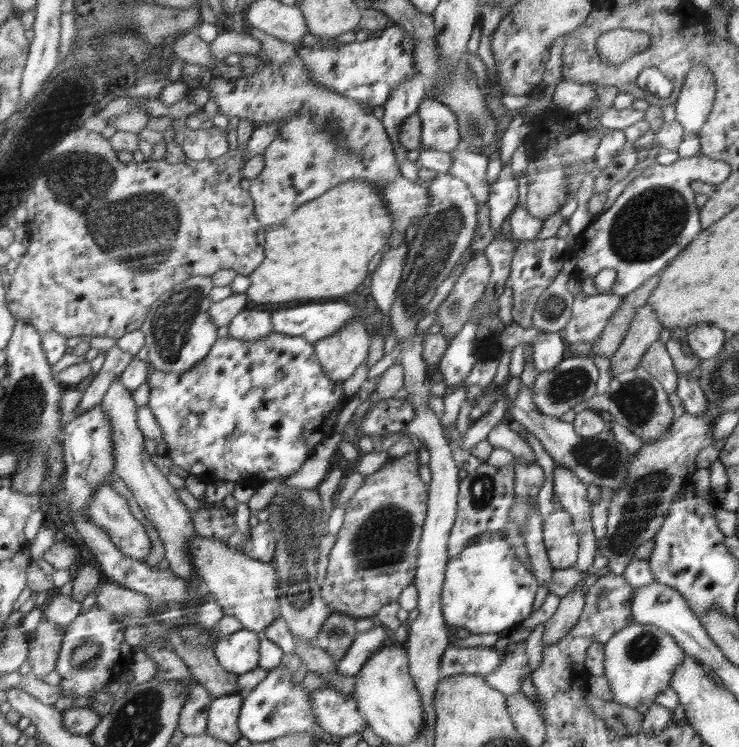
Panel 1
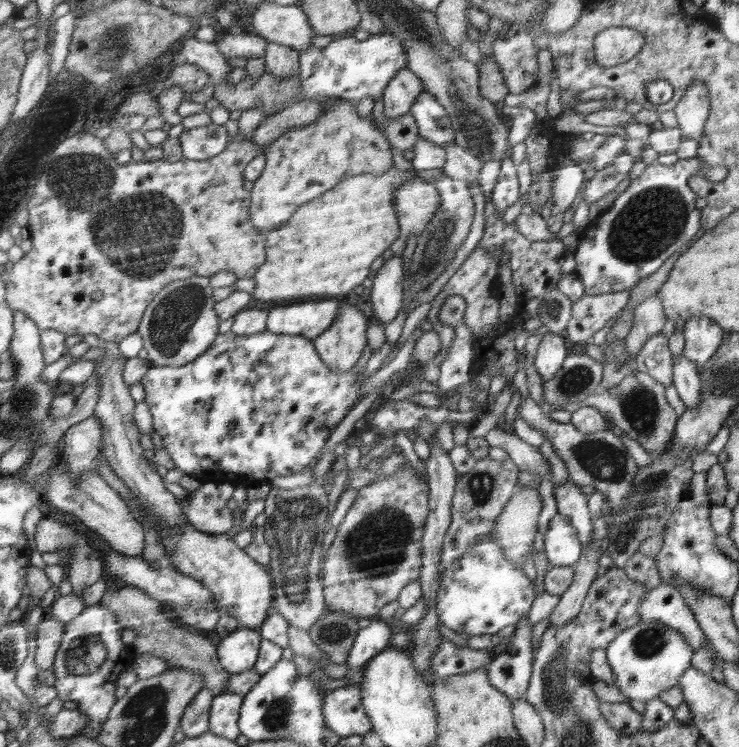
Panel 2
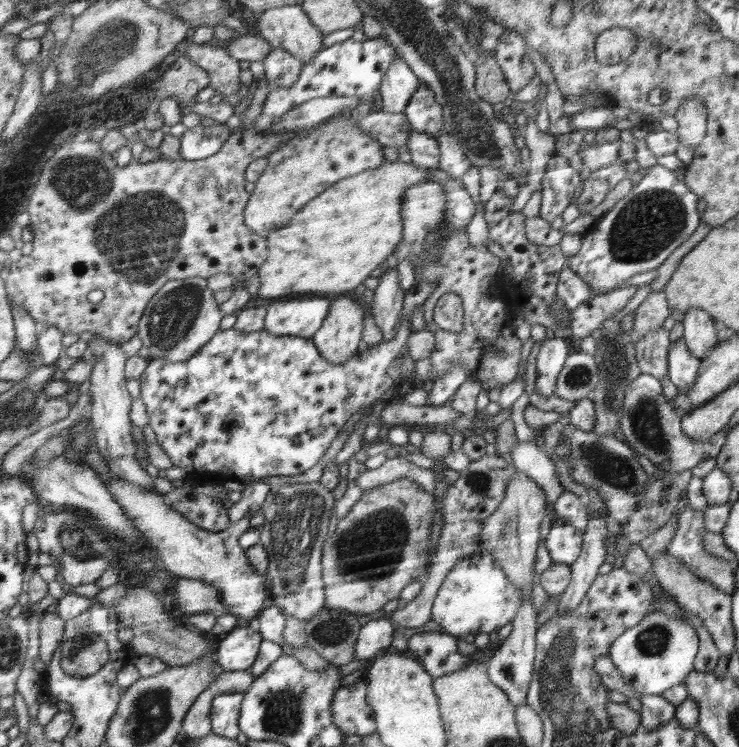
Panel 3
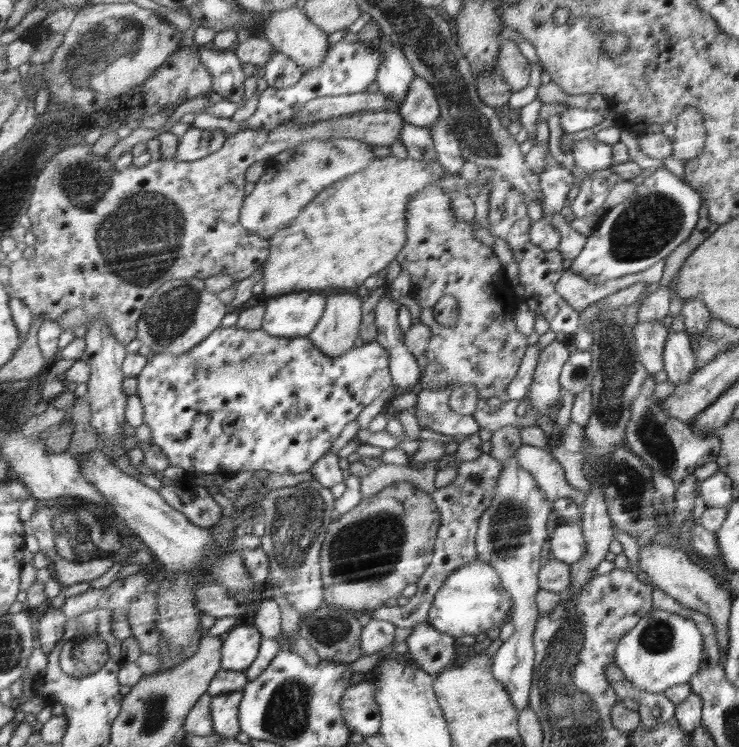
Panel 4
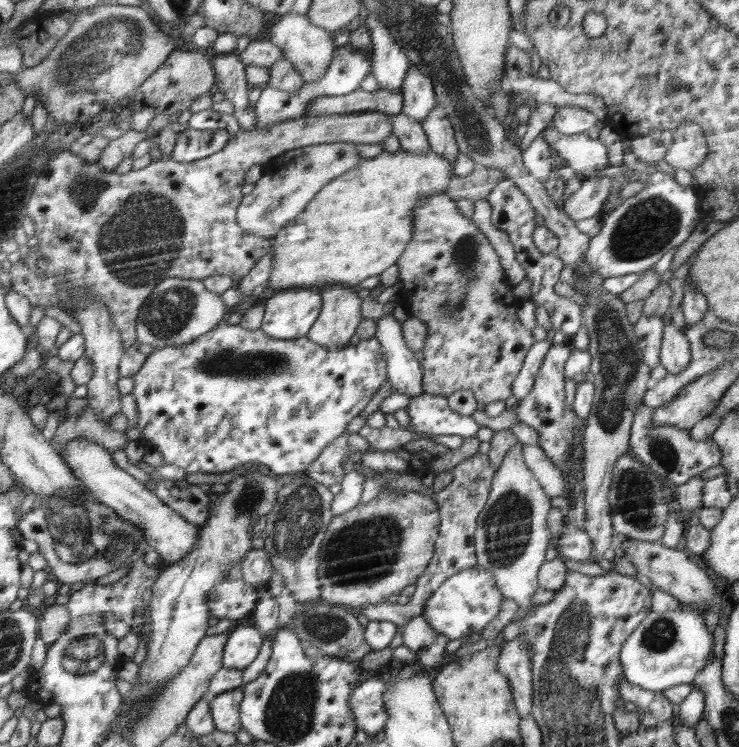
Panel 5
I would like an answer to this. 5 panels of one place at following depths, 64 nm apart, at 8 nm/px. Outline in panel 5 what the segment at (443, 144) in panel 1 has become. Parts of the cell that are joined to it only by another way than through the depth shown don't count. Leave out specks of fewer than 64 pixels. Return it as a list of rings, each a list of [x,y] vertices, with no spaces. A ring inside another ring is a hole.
[[[411,64],[401,87],[403,109],[400,114],[413,118],[421,124],[432,114],[438,102],[435,98],[434,81],[419,67]]]

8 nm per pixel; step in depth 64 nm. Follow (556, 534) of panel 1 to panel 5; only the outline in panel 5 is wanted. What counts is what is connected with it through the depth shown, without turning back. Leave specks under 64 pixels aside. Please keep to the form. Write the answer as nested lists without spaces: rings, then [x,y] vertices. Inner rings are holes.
[[[566,523],[558,539],[558,550],[564,558],[585,562],[591,557],[594,543],[591,541],[591,535],[582,528],[574,524]]]

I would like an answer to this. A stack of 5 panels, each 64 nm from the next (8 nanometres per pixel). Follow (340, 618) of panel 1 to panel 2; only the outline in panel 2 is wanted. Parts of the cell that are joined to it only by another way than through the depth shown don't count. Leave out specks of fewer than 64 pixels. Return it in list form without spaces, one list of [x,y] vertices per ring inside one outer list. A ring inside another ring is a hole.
[[[328,611],[307,630],[312,642],[334,664],[344,664],[359,631],[357,617],[346,611]]]

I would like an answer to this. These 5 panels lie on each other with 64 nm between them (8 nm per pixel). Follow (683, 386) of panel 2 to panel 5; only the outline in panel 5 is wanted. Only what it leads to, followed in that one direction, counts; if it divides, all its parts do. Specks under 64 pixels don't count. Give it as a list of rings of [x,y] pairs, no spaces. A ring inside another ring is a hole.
[[[664,323],[664,336],[660,347],[660,365],[664,366],[668,374],[676,376],[688,368],[692,362],[690,343],[681,330],[674,328],[672,323]]]

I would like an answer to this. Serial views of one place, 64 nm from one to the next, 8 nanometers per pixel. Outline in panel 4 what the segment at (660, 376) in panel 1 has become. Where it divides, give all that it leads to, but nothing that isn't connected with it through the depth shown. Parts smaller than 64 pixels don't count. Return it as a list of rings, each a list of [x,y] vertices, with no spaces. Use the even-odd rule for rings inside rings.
[[[646,322],[634,328],[635,347],[638,351],[638,363],[642,363],[650,375],[664,370],[664,344],[668,340],[670,329],[662,322]]]

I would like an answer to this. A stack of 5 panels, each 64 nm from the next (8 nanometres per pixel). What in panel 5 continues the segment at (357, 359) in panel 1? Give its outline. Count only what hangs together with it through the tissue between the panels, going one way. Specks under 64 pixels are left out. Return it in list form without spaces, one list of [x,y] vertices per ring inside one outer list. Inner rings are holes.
[[[326,285],[319,295],[322,310],[306,338],[328,350],[346,349],[360,324],[360,298],[342,285]]]

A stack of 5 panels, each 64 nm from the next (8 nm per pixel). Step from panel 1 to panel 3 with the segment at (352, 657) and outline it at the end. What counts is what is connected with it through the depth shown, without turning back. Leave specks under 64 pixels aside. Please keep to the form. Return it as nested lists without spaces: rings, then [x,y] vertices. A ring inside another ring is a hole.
[[[379,618],[361,626],[353,660],[372,660],[388,650],[392,644],[395,630],[388,618]]]

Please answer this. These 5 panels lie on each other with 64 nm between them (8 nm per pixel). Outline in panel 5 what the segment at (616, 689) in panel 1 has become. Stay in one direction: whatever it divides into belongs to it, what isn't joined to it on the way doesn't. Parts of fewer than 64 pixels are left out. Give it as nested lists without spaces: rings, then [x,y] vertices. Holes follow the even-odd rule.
[[[680,604],[675,610],[662,613],[652,611],[645,620],[635,629],[635,632],[624,642],[620,653],[620,662],[623,665],[625,679],[644,690],[663,691],[677,684],[692,684],[695,677],[706,668],[706,660],[713,650],[713,632],[709,632],[704,623],[706,611]]]

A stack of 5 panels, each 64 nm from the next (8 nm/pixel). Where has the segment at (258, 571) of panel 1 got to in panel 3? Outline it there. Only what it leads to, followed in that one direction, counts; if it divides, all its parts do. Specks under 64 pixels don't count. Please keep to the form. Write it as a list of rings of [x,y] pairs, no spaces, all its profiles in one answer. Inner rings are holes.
[[[112,472],[113,479],[106,482],[111,492],[122,503],[126,514],[141,530],[144,540],[158,552],[163,568],[180,577],[202,580],[216,588],[229,612],[239,623],[255,624],[260,611],[272,599],[267,576],[260,576],[248,562],[245,550],[238,544],[238,538],[251,530],[250,518],[260,515],[260,506],[253,506],[244,517],[220,532],[212,532],[194,524],[183,512],[170,506],[158,491],[149,491],[142,485],[123,479]]]

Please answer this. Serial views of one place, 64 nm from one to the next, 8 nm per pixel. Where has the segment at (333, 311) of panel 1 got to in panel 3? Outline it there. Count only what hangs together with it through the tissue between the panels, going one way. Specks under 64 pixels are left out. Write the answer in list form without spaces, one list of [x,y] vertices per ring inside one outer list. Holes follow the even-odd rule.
[[[327,296],[282,299],[267,307],[264,330],[277,336],[311,339],[330,312]]]

